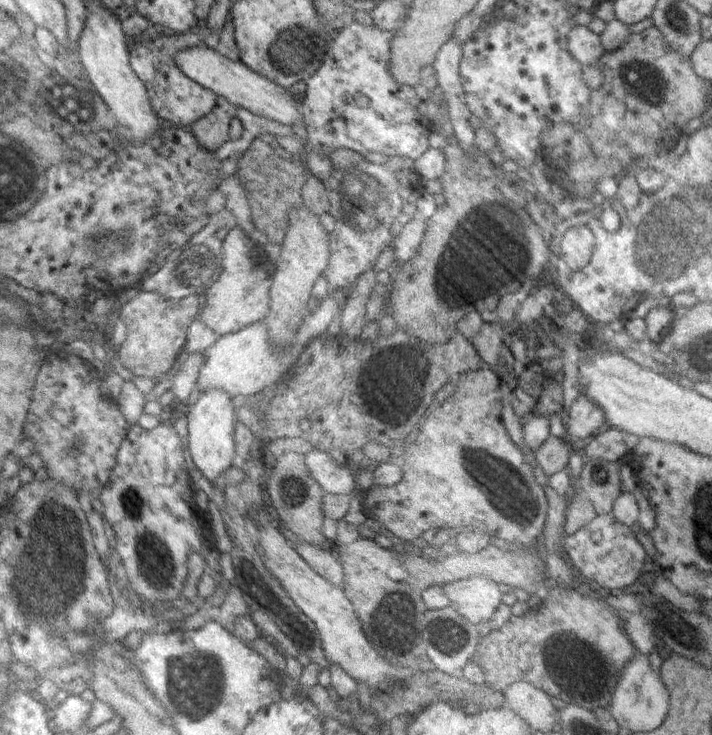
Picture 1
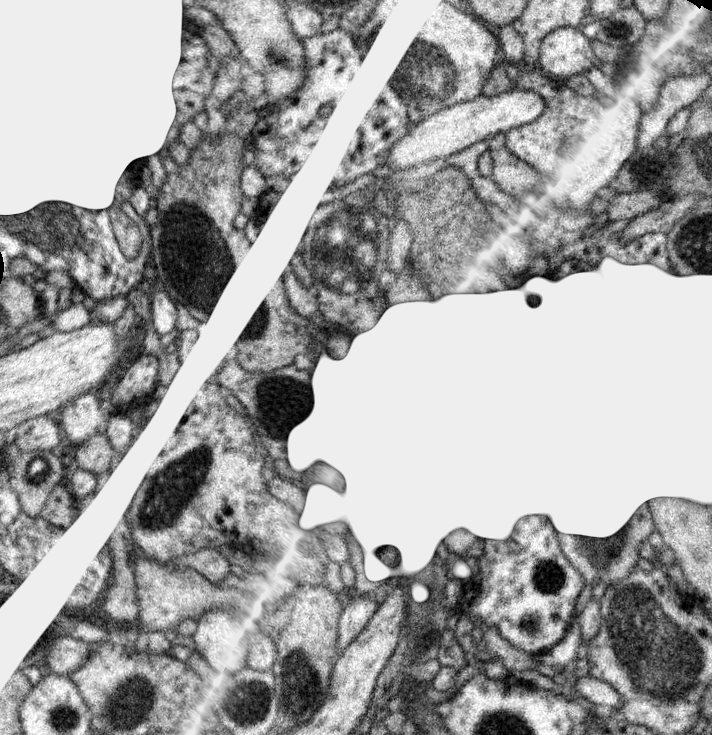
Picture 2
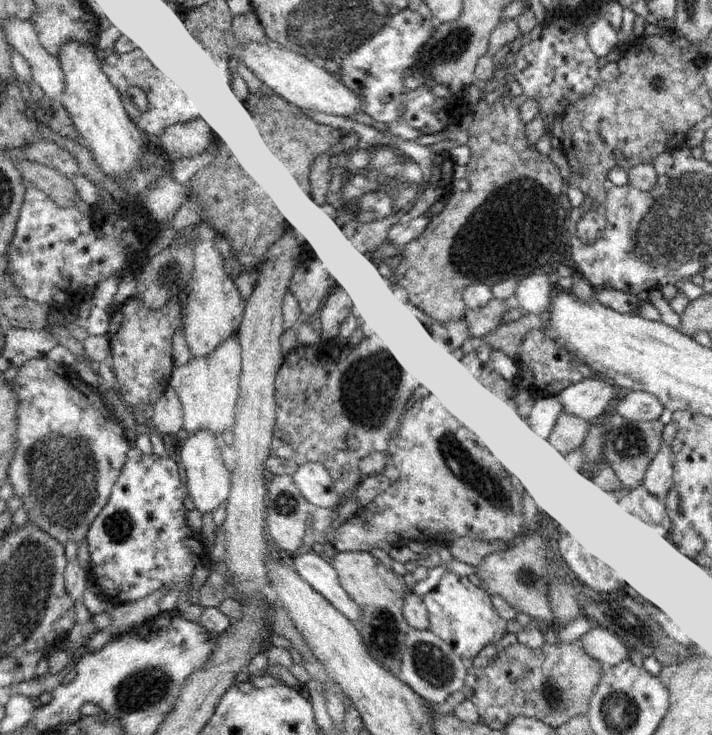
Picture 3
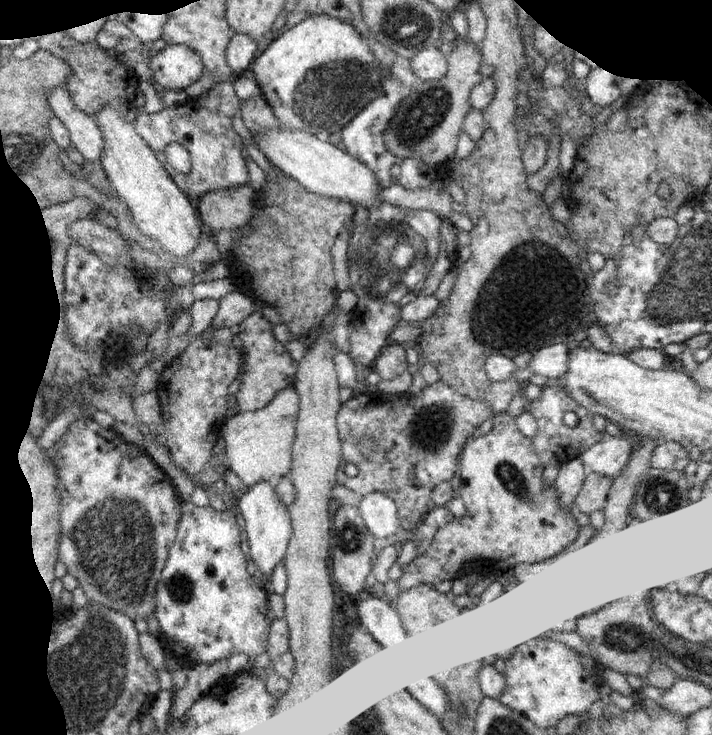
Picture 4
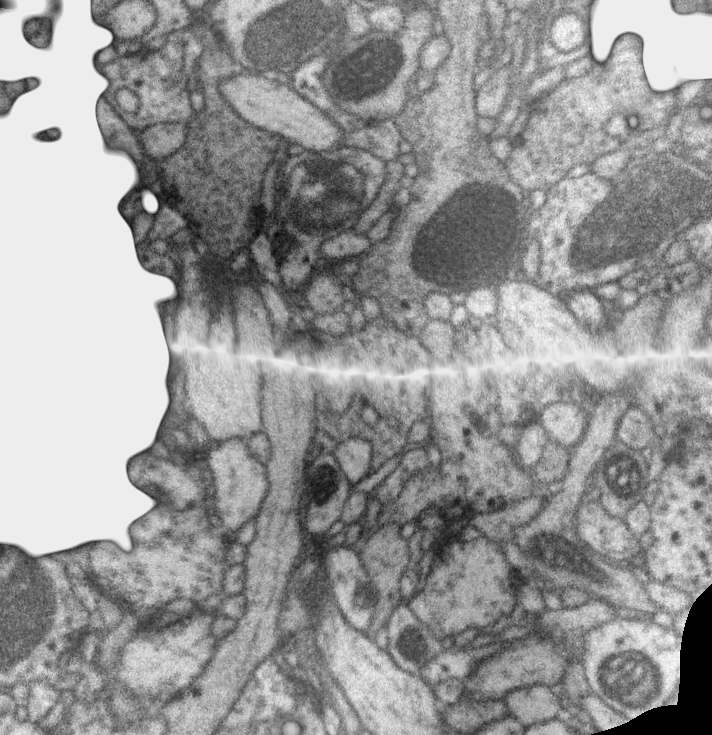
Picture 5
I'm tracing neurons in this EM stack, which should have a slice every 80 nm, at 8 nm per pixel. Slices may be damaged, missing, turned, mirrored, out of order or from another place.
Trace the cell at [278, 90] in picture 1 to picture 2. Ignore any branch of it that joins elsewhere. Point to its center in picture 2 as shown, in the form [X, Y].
[458, 125]

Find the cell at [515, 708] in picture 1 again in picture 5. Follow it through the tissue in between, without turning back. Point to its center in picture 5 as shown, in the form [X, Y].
[530, 706]

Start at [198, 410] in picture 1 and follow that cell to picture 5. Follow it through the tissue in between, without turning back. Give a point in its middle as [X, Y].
[242, 485]

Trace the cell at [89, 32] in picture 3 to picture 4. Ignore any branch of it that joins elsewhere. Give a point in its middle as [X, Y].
[100, 81]

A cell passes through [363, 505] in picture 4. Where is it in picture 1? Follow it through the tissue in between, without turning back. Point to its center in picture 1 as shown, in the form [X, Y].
[335, 478]

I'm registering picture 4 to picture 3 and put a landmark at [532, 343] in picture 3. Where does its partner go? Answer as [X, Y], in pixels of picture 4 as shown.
[561, 407]

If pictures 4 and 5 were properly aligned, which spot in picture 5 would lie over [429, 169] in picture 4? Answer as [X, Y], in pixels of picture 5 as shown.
[376, 117]

